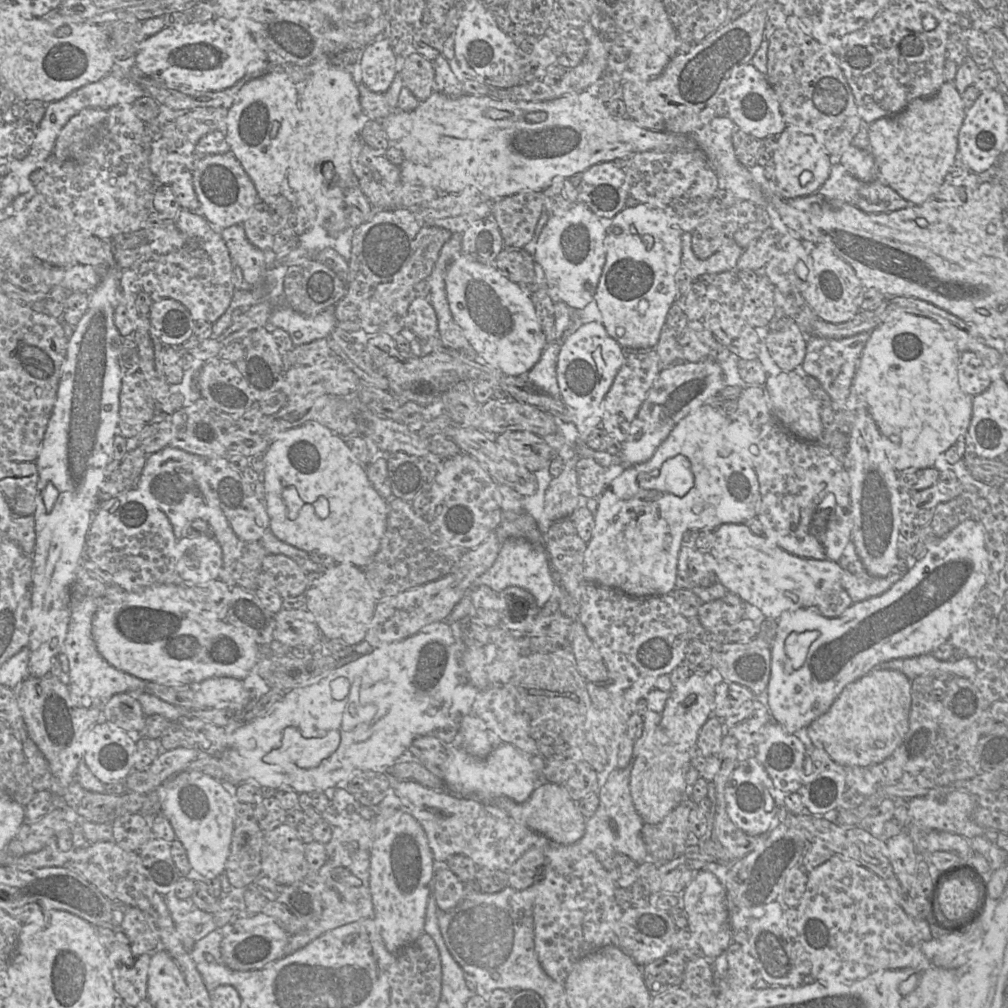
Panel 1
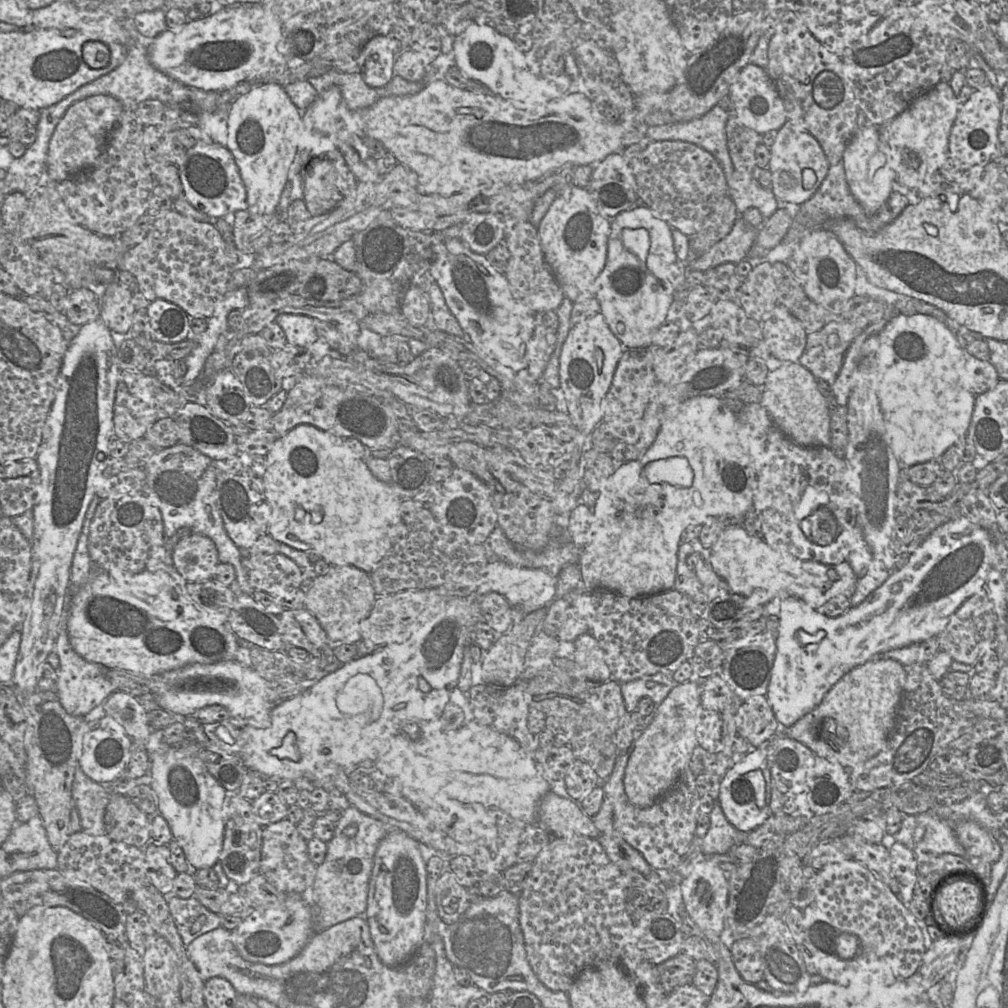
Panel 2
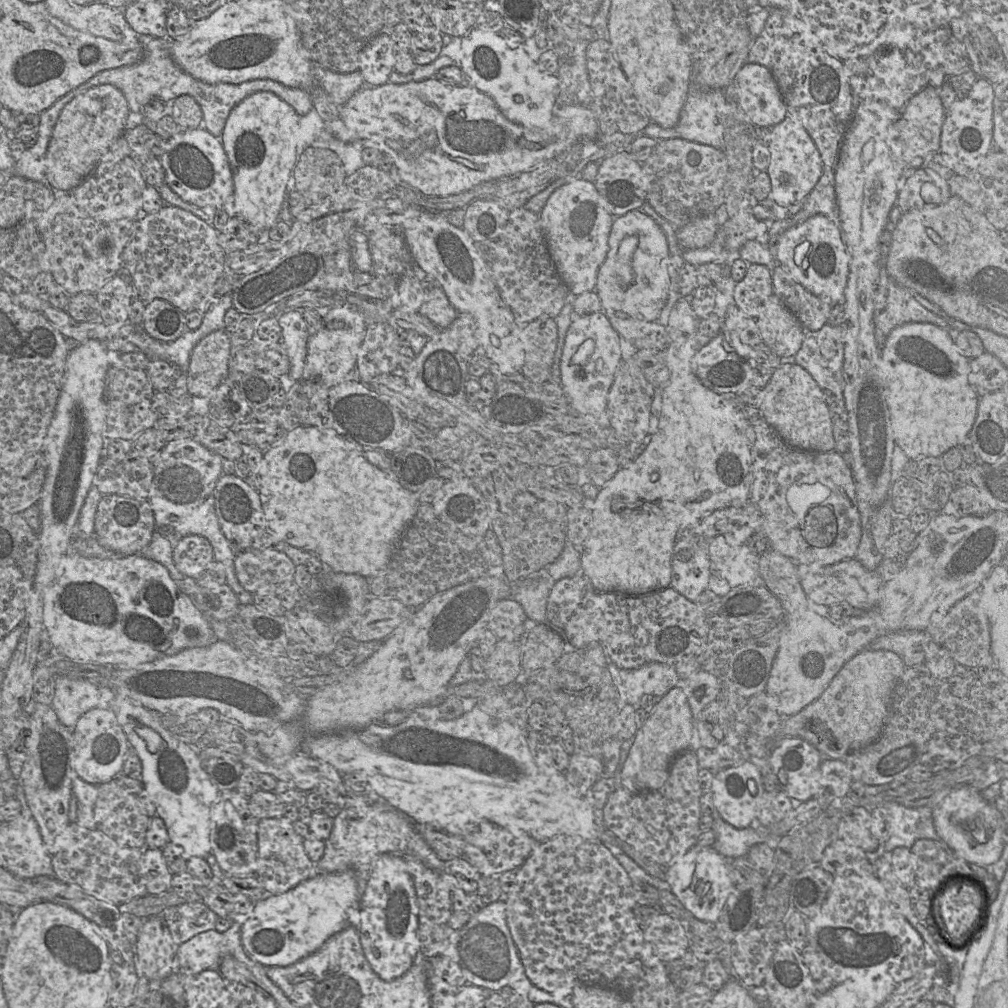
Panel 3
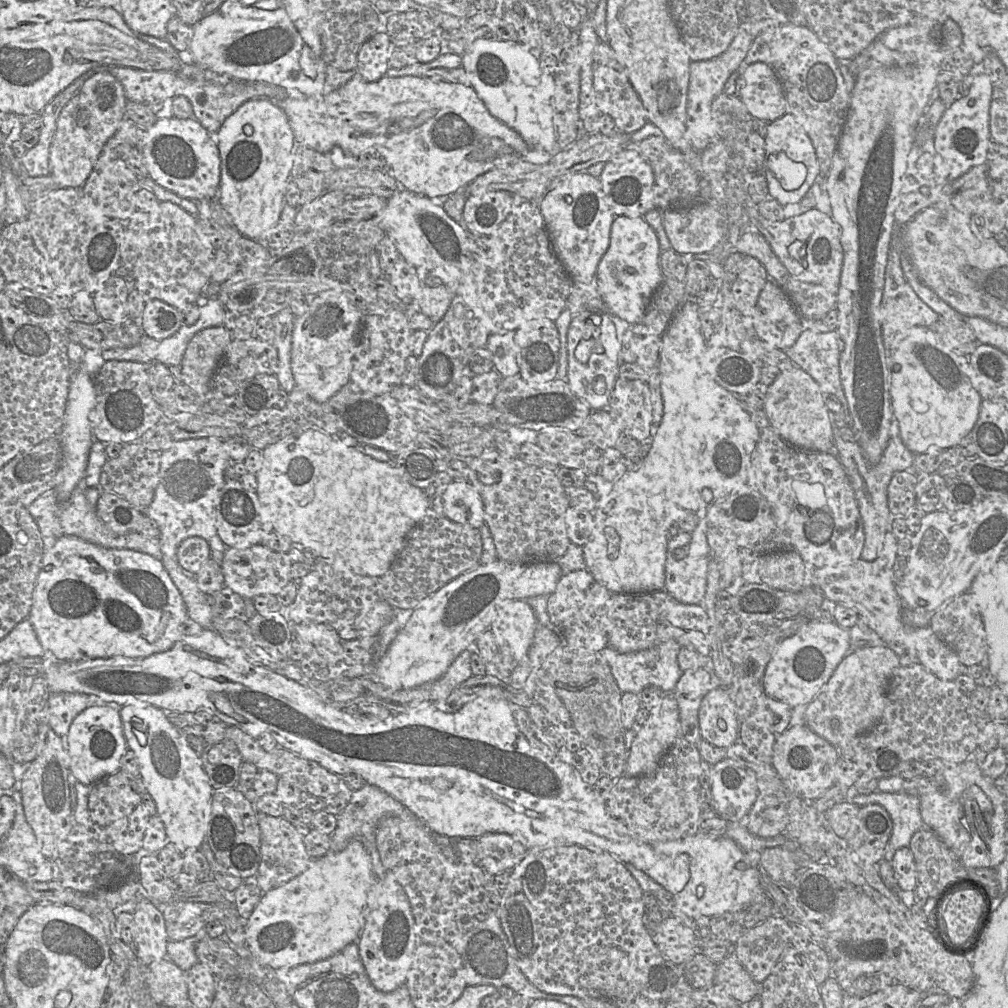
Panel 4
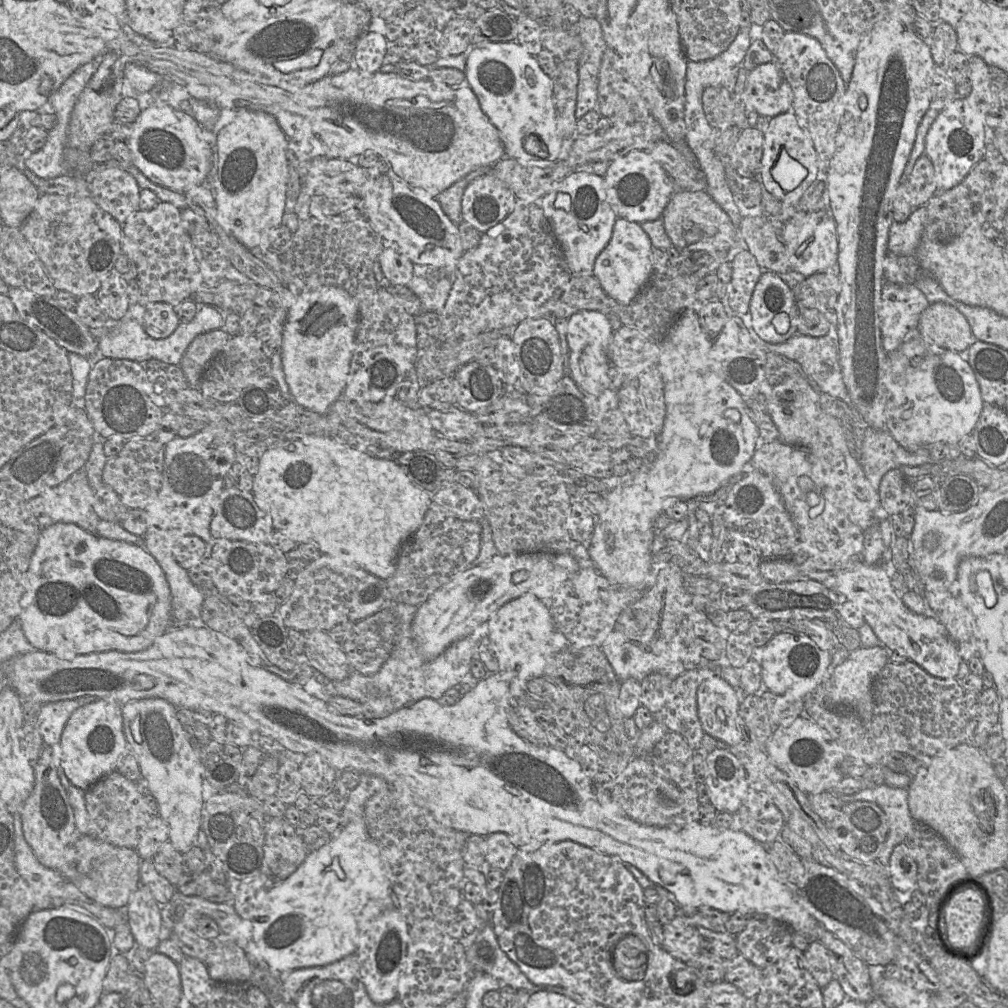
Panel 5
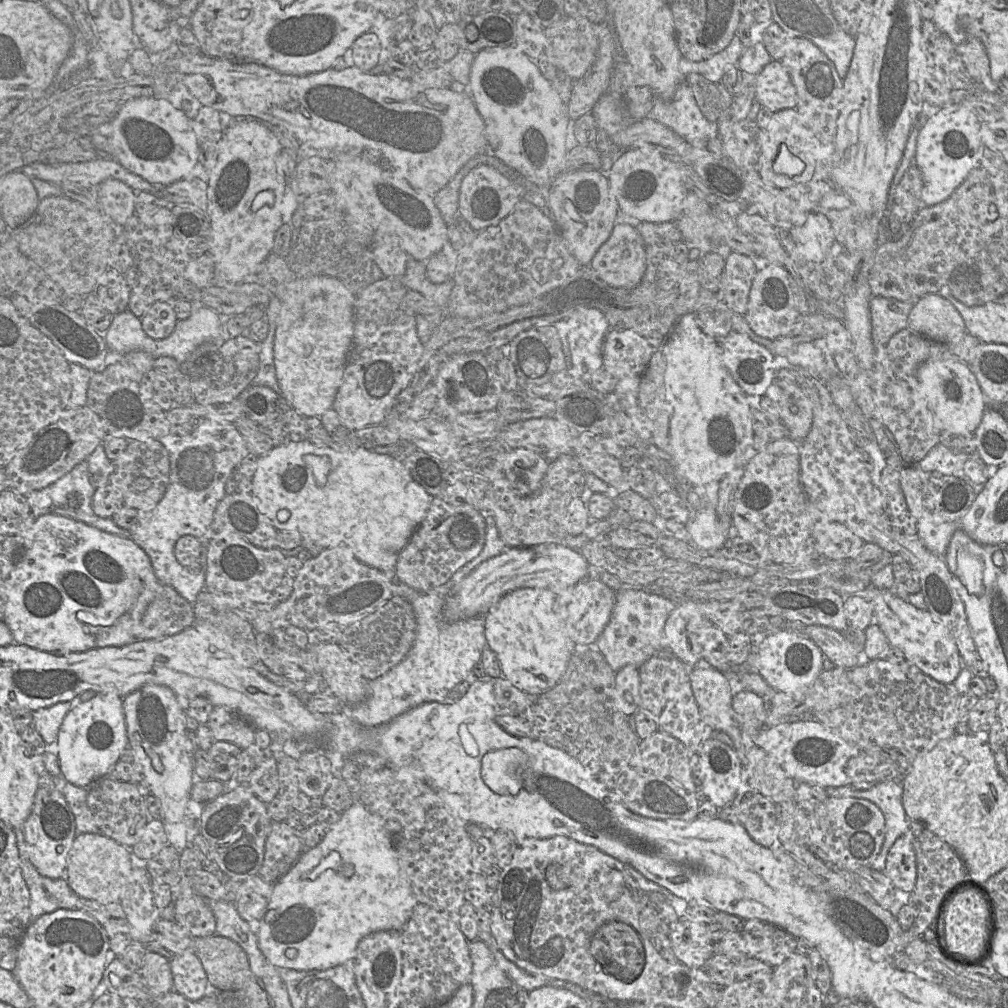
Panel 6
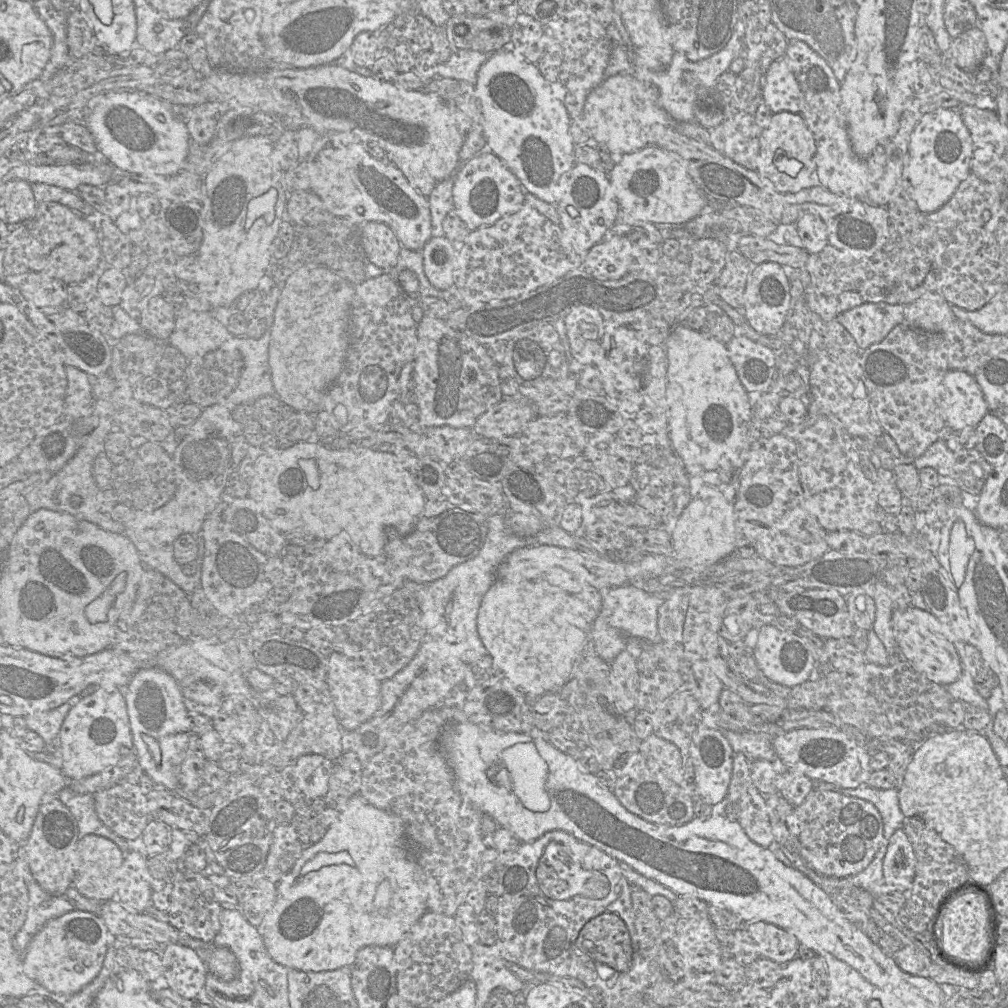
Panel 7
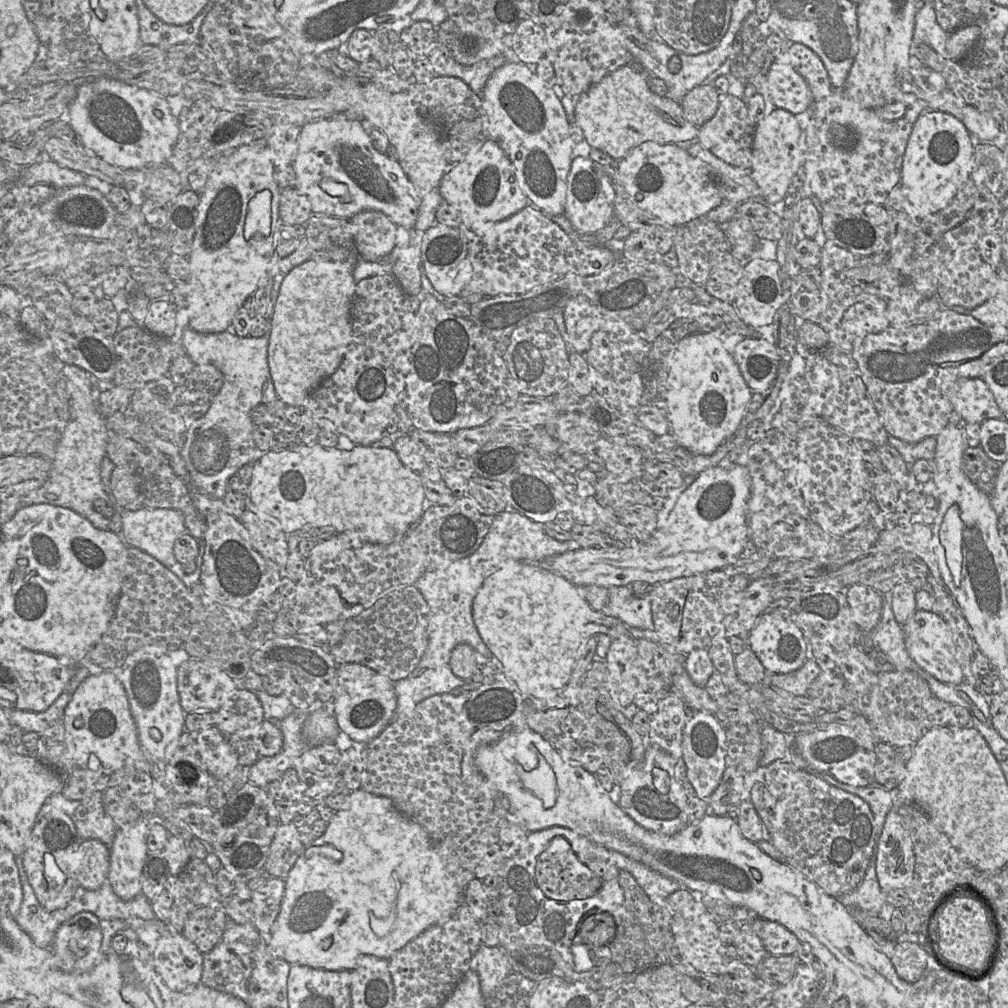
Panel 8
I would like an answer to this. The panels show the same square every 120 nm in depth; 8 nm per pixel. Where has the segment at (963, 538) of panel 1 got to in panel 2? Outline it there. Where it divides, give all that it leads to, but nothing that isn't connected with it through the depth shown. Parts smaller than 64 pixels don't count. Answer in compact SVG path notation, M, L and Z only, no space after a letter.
M961 515L935 529L910 555L907 564L874 590L861 604L843 615L830 618L802 600L779 596L780 624L776 633L776 654L766 693L773 713L785 730L815 709L827 692L846 673L875 655L936 638L961 604L978 593L996 564L996 548L990 533Z

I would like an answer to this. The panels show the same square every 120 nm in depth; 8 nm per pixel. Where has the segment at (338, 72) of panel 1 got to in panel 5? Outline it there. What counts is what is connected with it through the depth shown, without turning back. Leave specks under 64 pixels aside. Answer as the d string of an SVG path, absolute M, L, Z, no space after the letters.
M256 110L238 111L234 120L216 137L217 177L214 195L217 220L223 229L248 249L268 248L273 231L283 224L287 198L289 164L301 178L301 190L294 202L300 221L311 217L312 195L302 184L314 157L301 151L287 138L274 116Z

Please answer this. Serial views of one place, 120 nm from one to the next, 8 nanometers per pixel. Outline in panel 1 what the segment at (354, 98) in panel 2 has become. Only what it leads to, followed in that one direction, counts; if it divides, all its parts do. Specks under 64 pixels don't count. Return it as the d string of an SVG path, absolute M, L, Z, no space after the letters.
M397 73L389 88L381 93L372 92L363 82L357 84L357 86L362 110L369 119L382 121L398 111L399 94L405 86L399 73Z

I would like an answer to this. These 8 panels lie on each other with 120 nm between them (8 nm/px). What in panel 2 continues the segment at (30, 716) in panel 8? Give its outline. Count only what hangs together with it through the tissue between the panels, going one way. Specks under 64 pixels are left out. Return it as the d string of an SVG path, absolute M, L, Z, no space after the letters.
M67 607L67 614L66 618L62 620L62 628L60 634L56 641L55 652L58 654L60 660L60 666L57 670L58 675L58 683L57 683L57 696L59 701L65 711L72 716L86 716L92 709L101 705L105 702L105 700L117 689L112 684L112 682L106 677L106 669L105 667L98 665L96 663L91 663L83 659L80 655L78 655L72 648L68 631L67 631L67 618L68 618L68 607Z

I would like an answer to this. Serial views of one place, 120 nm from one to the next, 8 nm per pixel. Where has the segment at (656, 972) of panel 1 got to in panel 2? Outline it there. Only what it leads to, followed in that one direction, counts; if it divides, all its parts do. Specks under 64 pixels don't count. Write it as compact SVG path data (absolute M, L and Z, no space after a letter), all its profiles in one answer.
M680 953L657 966L658 982L665 993L671 993L685 985L690 985L696 971L696 962L688 955Z

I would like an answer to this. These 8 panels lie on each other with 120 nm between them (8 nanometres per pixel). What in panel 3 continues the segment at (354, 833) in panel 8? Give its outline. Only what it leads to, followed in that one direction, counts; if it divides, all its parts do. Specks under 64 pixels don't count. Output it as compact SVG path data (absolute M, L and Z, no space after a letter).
M353 870L318 873L289 891L255 902L251 913L242 920L241 942L251 959L265 967L292 965L319 950L334 934L348 926L348 914L360 904L361 892Z

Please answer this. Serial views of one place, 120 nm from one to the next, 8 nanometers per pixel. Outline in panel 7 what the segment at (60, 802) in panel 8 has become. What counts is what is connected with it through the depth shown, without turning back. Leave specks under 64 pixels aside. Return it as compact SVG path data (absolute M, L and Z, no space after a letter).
M67 786L57 796L75 818L79 838L86 835L101 836L112 841L124 855L129 852L128 841L113 833L98 818L93 794L77 794Z

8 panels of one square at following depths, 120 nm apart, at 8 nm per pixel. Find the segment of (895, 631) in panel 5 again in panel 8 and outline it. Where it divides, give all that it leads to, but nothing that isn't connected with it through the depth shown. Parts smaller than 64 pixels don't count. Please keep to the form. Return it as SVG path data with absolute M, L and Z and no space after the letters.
M917 609L903 625L903 632L908 653L920 668L944 684L959 685L965 681L963 669L957 661L957 641L940 616Z

